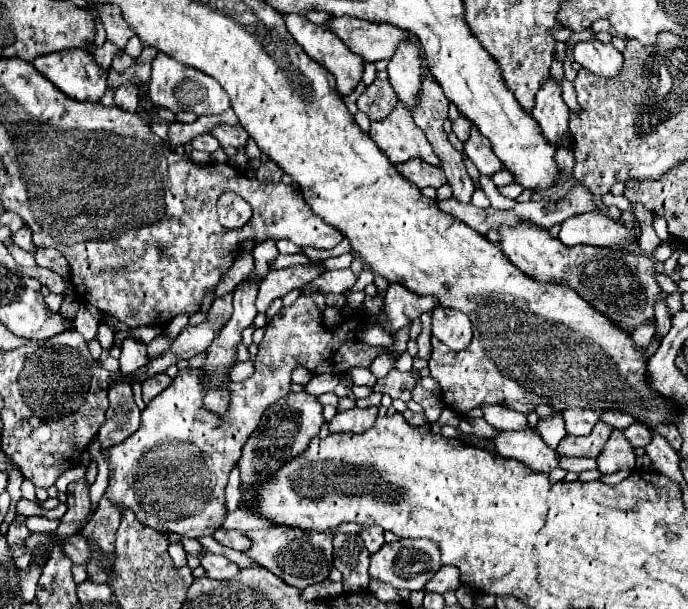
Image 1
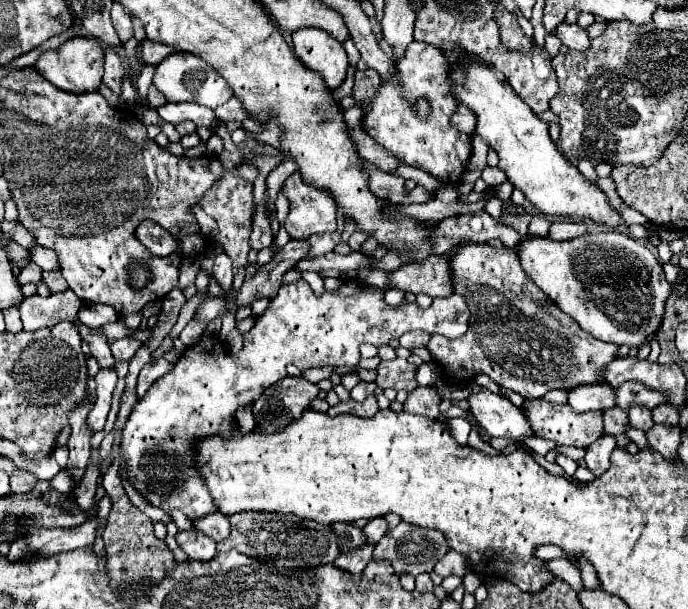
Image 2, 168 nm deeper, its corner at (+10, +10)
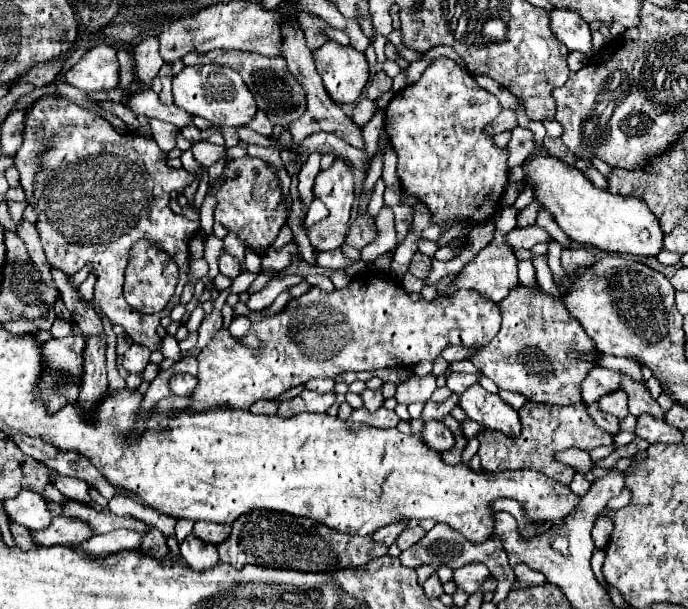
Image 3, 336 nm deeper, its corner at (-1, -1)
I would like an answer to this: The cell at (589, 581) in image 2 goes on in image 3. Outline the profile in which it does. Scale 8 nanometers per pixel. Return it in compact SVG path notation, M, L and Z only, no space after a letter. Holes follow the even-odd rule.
M599 518L593 527L592 538L598 549L603 549L613 531L613 523L609 518Z

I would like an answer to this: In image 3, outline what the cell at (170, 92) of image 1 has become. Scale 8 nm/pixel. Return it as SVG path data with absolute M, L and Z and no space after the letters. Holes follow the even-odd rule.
M218 65L184 67L172 79L172 95L178 107L188 111L190 115L204 117L216 125L242 127L256 113L256 101L252 99L244 79L230 67L218 67Z

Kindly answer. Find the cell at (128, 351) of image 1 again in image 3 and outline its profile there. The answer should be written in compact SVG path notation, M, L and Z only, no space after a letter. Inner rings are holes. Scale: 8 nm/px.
M132 343L132 347L122 355L122 365L128 373L142 373L150 363L150 351L144 345Z

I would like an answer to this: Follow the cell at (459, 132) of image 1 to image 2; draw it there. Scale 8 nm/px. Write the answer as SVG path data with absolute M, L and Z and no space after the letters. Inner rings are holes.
M459 104L457 112L453 114L453 126L459 130L459 132L465 132L465 134L475 134L475 126L477 126L477 116L463 104Z

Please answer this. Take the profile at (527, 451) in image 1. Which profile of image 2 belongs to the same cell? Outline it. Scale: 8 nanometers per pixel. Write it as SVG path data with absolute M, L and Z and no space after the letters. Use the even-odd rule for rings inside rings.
M481 388L481 392L471 394L467 402L481 428L485 428L485 432L491 436L523 440L527 434L533 434L523 412L501 394Z

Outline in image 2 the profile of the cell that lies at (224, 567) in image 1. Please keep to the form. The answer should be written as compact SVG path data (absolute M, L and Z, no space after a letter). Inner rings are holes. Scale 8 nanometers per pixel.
M179 530L177 536L175 536L177 544L185 550L185 554L191 558L191 560L201 560L201 562L207 562L209 558L213 558L217 554L215 550L215 542L209 540L205 534L197 532L197 530Z

